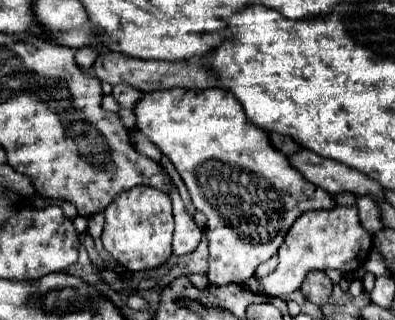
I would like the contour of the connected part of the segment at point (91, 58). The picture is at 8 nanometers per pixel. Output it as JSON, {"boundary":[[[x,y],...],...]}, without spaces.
{"boundary":[[[85,46],[85,48],[81,48],[81,50],[75,50],[75,60],[77,60],[77,64],[79,64],[81,68],[89,68],[89,66],[95,62],[97,56],[99,56],[97,50],[93,50],[91,46]]]}

